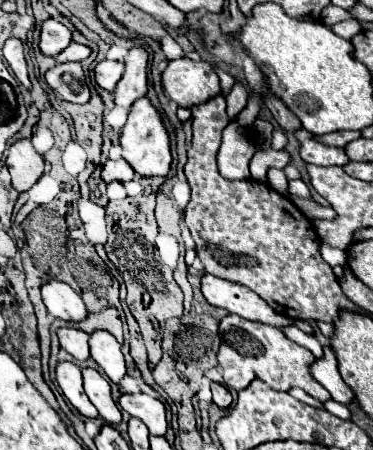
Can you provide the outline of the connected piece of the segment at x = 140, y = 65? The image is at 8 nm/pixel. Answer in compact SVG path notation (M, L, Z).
M132 47L126 55L126 71L116 85L116 105L130 107L136 99L146 95L148 87L148 51L144 47Z

